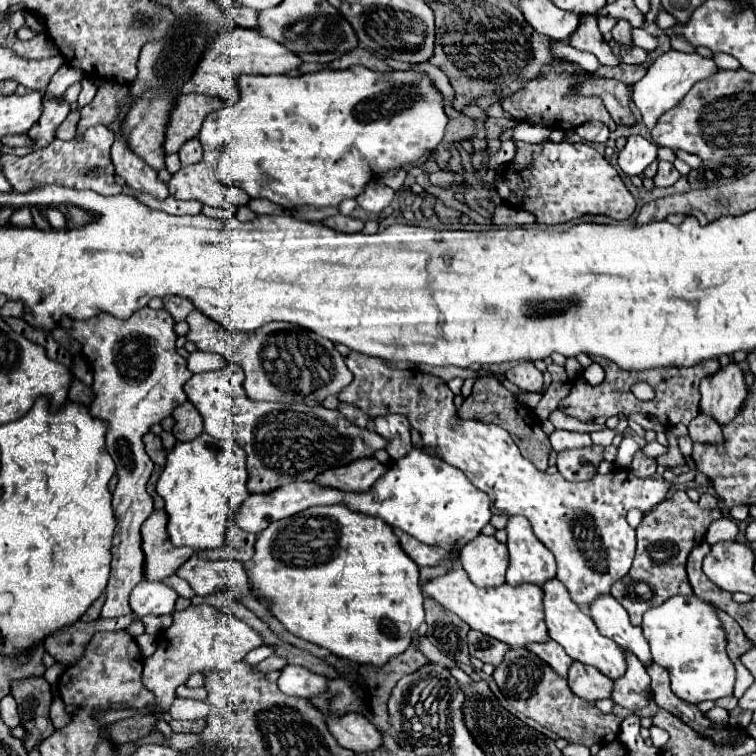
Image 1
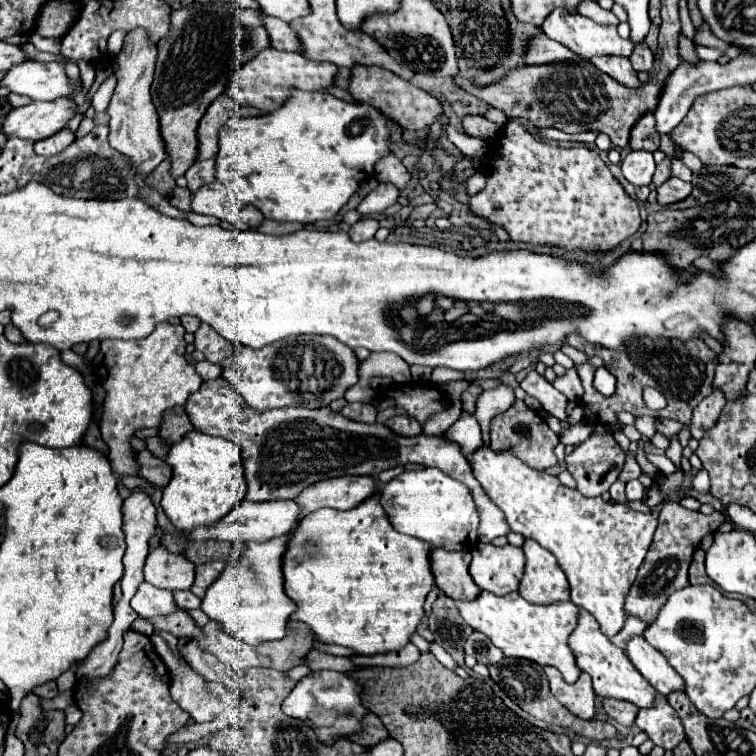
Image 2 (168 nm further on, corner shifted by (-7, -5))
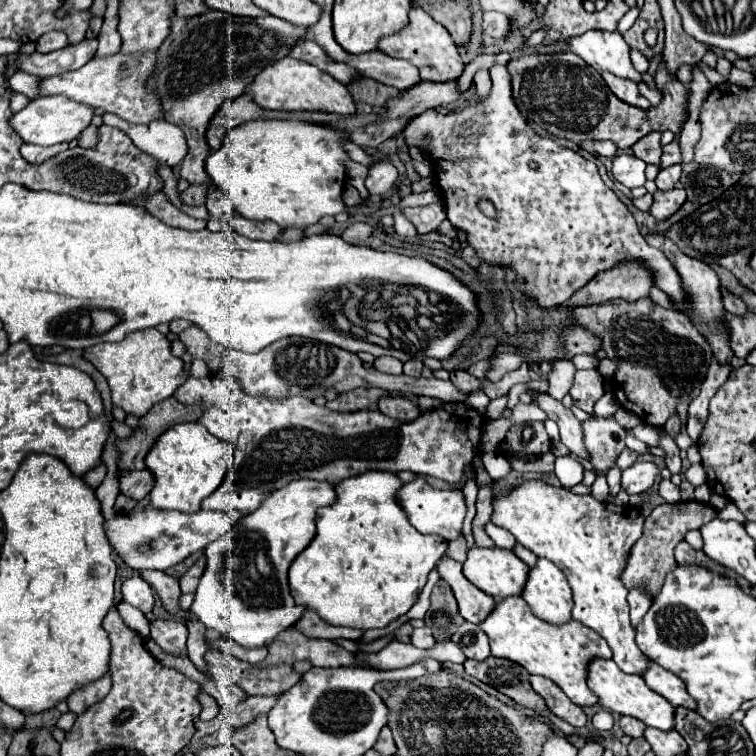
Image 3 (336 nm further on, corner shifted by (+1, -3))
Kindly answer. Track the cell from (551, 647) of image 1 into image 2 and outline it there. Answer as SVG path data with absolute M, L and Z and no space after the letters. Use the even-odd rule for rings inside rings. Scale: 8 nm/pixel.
M546 666L544 672L550 680L550 692L558 698L558 702L562 702L562 706L566 706L574 716L584 720L590 720L594 716L594 690L586 672L580 674L576 684L566 684L562 674L558 674L558 670L554 670L552 666Z

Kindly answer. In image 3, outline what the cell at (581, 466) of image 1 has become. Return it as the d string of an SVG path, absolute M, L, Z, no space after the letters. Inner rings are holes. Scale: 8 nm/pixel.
M592 416L582 424L584 428L584 446L588 450L588 462L596 476L604 476L610 468L616 466L620 452L624 450L626 430L614 422L614 418Z

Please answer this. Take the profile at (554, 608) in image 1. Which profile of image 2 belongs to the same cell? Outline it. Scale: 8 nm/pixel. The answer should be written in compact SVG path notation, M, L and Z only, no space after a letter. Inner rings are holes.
M582 610L580 620L576 630L570 634L570 648L576 656L578 668L582 672L588 672L592 676L592 684L594 684L594 694L600 698L614 698L614 700L624 700L630 702L638 708L650 708L654 706L654 698L656 698L656 690L650 686L650 682L646 682L646 678L642 678L642 674L634 668L634 664L626 658L626 654L614 646L602 632L598 622L594 620L594 616L586 610Z

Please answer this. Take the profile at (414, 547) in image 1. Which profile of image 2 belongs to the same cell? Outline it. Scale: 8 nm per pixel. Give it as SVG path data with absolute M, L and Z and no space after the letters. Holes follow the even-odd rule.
M442 548L432 550L432 572L436 586L452 600L474 600L480 588L468 574L470 552L446 552Z

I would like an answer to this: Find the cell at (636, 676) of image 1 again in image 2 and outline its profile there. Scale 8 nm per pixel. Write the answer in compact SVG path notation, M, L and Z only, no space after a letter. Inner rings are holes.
M660 694L656 696L654 708L638 710L636 726L664 750L674 750L682 740L686 740L686 732L676 710Z

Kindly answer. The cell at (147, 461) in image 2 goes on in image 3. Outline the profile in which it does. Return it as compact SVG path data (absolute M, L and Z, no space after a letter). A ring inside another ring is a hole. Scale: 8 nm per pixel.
M146 468L144 470L126 470L120 476L120 488L122 488L122 494L126 494L134 500L142 500L154 488L154 476Z

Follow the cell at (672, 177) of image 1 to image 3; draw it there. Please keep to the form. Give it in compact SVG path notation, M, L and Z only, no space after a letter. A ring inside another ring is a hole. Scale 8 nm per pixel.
M672 188L672 190L656 190L654 192L654 202L650 206L650 214L656 220L664 220L672 216L686 200L686 192L682 188Z

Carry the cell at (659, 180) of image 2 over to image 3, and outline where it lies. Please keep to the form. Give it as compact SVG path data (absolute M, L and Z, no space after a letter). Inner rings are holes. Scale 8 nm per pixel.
M670 142L666 146L662 146L662 158L660 158L660 168L666 168L666 166L672 166L680 162L680 148L678 148L678 142Z

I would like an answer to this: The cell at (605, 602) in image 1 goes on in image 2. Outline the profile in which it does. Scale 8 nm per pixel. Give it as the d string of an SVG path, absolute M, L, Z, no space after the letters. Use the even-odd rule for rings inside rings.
M634 636L628 642L628 658L636 666L636 670L640 670L640 674L664 698L668 698L674 690L684 692L682 678L676 674L676 670L668 664L668 660L656 648L646 644L646 640L642 636Z

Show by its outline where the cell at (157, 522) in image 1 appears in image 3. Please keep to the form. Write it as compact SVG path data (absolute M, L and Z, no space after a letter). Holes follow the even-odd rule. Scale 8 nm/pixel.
M144 570L140 572L140 576L156 590L156 594L160 596L164 608L172 614L180 614L180 606L178 606L178 598L180 598L180 586L178 586L178 578L172 578L170 574L162 572L162 570Z

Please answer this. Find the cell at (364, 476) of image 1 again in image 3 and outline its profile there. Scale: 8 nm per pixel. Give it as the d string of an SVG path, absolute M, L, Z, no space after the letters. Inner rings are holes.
M294 480L286 488L280 488L272 496L262 502L262 506L248 514L246 518L238 520L234 528L230 528L232 536L226 534L212 544L206 546L206 558L208 566L206 572L200 578L194 604L190 612L210 630L216 630L232 640L236 640L244 648L262 648L266 646L282 628L288 628L294 624L304 608L292 604L292 596L288 592L288 566L290 562L310 544L314 534L310 534L310 516L316 512L320 506L330 506L334 504L336 490L330 482L318 482L318 480Z

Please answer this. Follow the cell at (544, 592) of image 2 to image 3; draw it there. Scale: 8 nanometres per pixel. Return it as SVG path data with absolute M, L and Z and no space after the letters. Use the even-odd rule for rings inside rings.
M538 558L536 566L530 568L522 598L528 602L532 612L546 622L562 624L570 620L572 592L568 580L556 564L546 558Z

